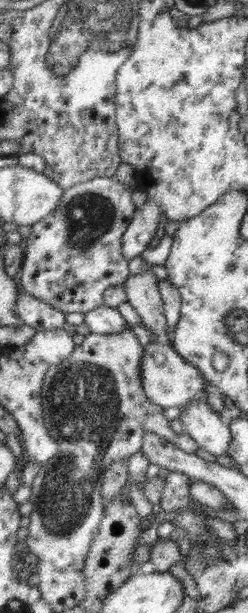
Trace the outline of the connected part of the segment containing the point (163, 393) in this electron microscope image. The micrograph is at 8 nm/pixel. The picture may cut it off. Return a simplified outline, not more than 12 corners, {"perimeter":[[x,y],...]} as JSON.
{"perimeter":[[168,345],[142,347],[140,382],[155,405],[206,402],[204,377]]}

